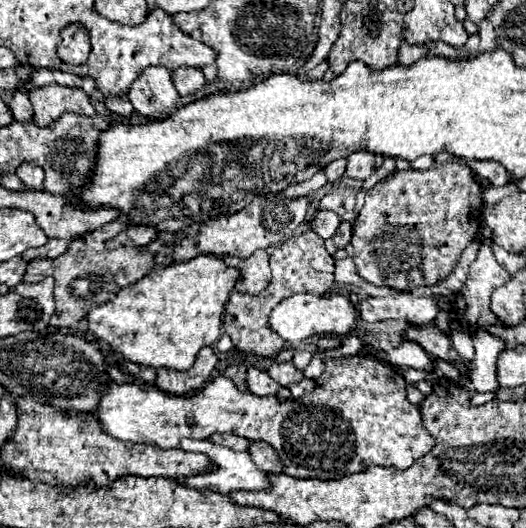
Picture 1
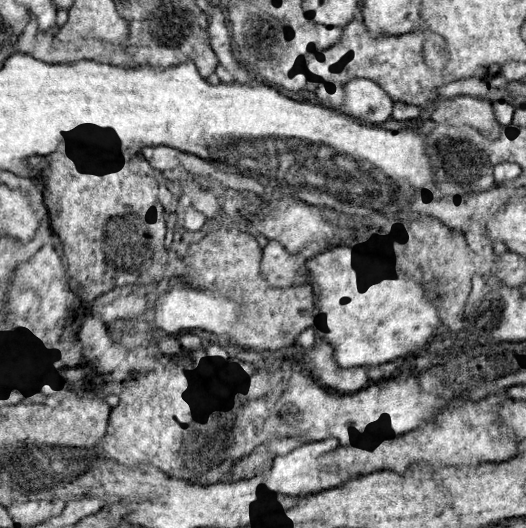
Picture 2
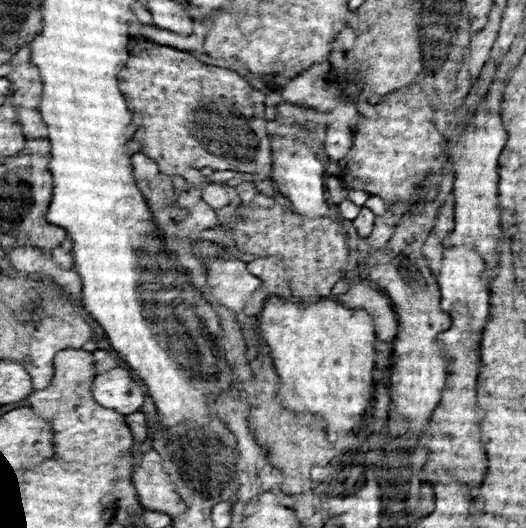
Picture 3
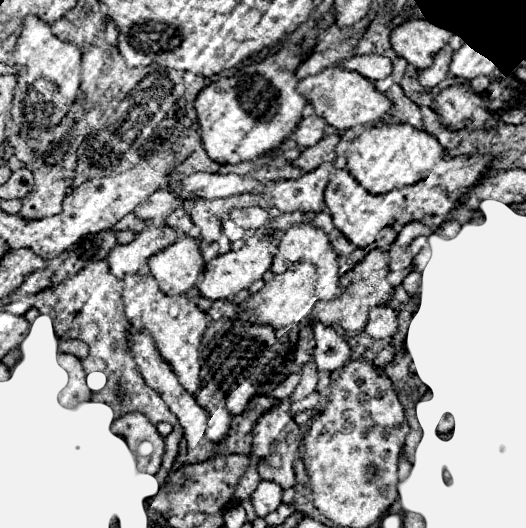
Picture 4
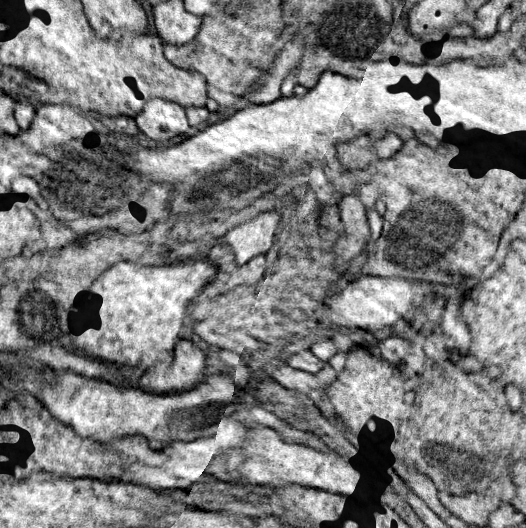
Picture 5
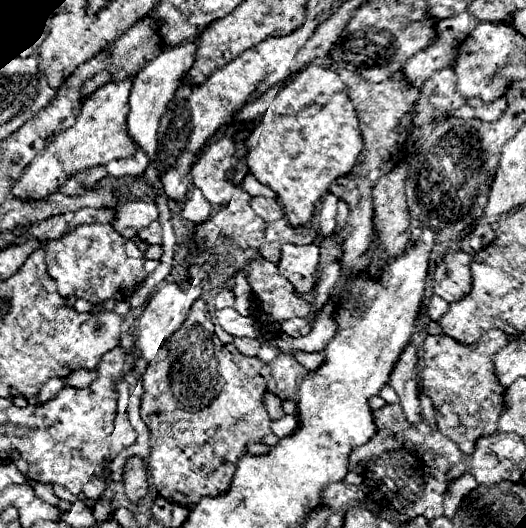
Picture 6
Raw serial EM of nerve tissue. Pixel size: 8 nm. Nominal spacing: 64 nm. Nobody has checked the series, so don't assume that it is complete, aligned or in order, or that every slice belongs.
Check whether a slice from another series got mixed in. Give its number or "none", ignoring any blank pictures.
4

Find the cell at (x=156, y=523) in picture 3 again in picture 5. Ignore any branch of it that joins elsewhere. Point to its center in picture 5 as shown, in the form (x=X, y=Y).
(x=24, y=110)

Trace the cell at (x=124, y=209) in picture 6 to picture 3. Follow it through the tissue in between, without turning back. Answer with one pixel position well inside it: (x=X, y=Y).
(x=382, y=230)

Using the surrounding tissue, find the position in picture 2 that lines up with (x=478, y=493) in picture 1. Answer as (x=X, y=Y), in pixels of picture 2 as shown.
(x=49, y=491)

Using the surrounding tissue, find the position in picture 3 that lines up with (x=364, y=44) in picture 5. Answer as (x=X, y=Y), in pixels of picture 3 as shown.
(x=16, y=185)

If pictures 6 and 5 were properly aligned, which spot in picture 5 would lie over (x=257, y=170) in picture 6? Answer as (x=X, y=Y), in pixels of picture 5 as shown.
(x=172, y=332)

